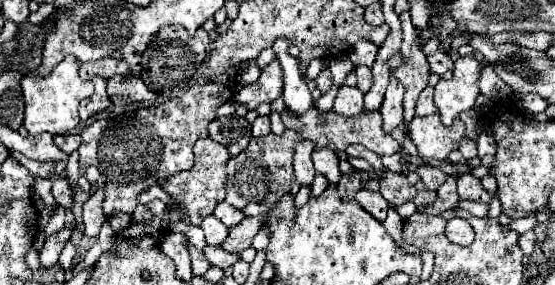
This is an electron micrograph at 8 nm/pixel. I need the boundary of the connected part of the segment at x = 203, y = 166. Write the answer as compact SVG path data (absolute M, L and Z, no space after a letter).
M205 138L205 140L199 140L197 146L195 146L195 164L191 170L187 172L179 172L175 176L171 176L161 188L167 190L189 214L191 222L195 226L199 226L203 222L205 216L209 216L215 206L225 198L225 166L227 166L227 160L229 160L229 152L225 150L225 146L213 142L211 138Z

